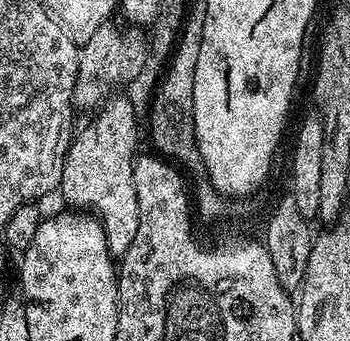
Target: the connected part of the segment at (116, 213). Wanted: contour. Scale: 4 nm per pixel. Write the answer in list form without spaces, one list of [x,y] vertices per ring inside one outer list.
[[[116,96],[110,97],[96,113],[93,126],[69,143],[59,194],[73,205],[70,207],[95,215],[105,229],[109,253],[120,256],[127,252],[131,240],[135,240],[135,228],[139,228],[139,204],[133,179],[133,159],[139,153],[137,118],[133,115],[132,104]]]

